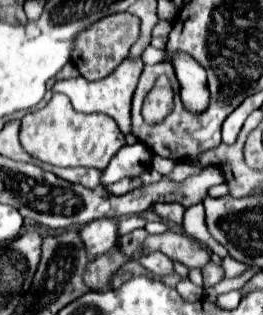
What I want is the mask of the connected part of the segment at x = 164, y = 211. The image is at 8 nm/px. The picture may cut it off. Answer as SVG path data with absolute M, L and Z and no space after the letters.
M156 204L154 212L166 220L166 222L174 222L174 224L182 224L182 216L184 216L184 206L182 204Z

